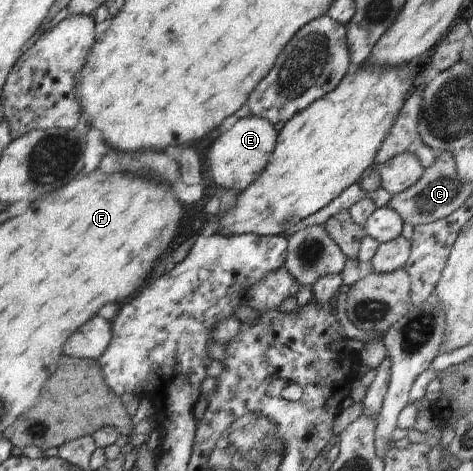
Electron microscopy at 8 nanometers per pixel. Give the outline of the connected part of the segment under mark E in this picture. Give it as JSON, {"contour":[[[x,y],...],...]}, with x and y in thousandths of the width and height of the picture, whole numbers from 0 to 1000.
{"contour":[[[535,244],[507,251],[495,268],[469,280],[438,323],[438,361],[465,401],[512,410],[560,359],[586,304],[588,282],[567,255]]]}

